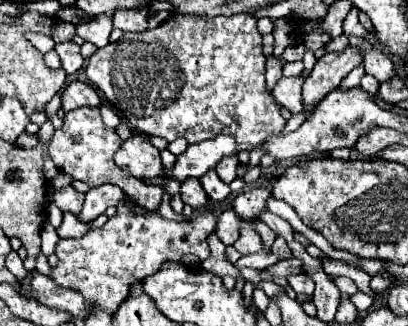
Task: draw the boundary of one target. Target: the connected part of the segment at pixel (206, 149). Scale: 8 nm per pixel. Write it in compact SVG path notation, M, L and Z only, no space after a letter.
M230 134L204 140L204 142L196 142L196 144L190 144L186 152L176 158L176 164L168 176L180 182L192 176L200 178L208 170L216 168L216 164L224 156L236 156L236 154L238 154L238 144L234 142L234 136Z

